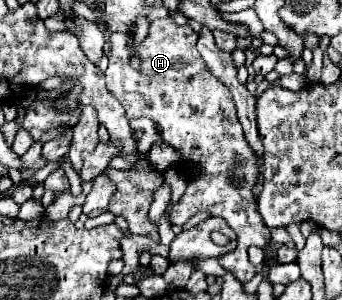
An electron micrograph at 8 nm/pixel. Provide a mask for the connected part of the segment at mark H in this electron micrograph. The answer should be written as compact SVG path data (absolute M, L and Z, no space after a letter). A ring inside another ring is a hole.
M170 17L152 21L148 37L140 45L134 45L134 47L128 47L130 41L124 33L112 33L110 35L110 65L104 73L106 75L106 87L126 109L128 121L138 119L138 117L150 117L158 125L162 139L182 153L184 165L202 167L204 173L200 177L192 177L188 181L186 193L172 207L170 221L172 221L172 225L182 225L184 221L188 221L198 211L210 211L212 215L222 217L236 231L238 247L234 249L234 253L222 255L218 261L226 271L230 271L242 283L246 283L254 277L254 265L248 261L246 249L250 245L264 247L270 241L270 229L264 225L260 213L256 211L256 199L252 195L254 183L256 183L258 173L260 173L258 159L254 159L254 153L250 153L250 147L242 135L242 127L240 127L238 117L236 117L234 99L232 99L228 87L208 71L206 63L202 61L202 57L196 49L196 41L198 41L198 35L194 33L194 29L190 25L176 25ZM132 57L140 59L140 71L130 65Z

